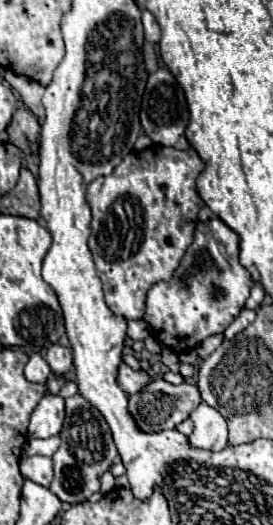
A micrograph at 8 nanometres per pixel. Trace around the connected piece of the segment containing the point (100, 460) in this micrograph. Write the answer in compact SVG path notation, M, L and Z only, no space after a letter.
M74 395L64 399L66 403L66 419L64 427L60 431L62 445L54 453L54 481L50 485L50 491L64 503L76 505L86 501L92 493L100 489L100 477L104 471L110 469L114 459L118 457L112 433L108 429L108 423L104 421L102 413L92 407L82 395Z

